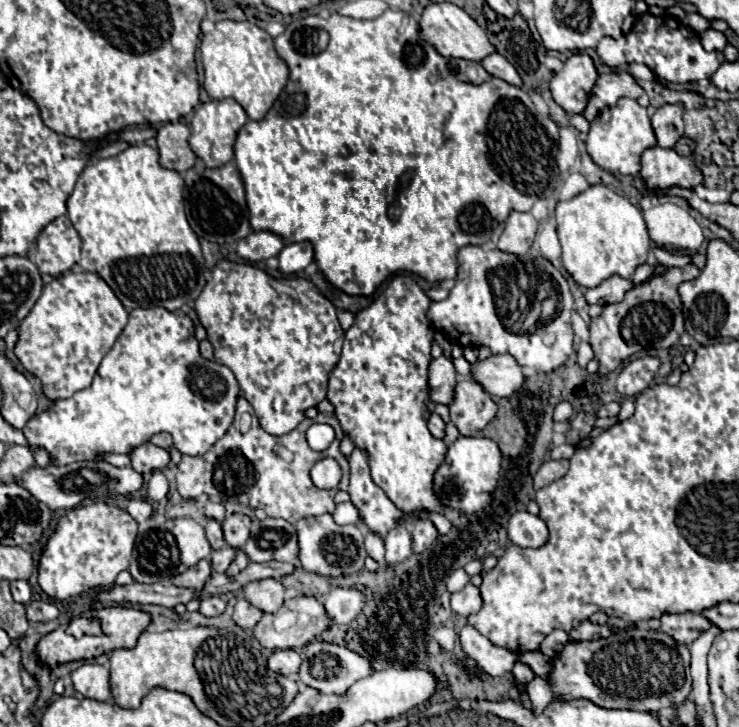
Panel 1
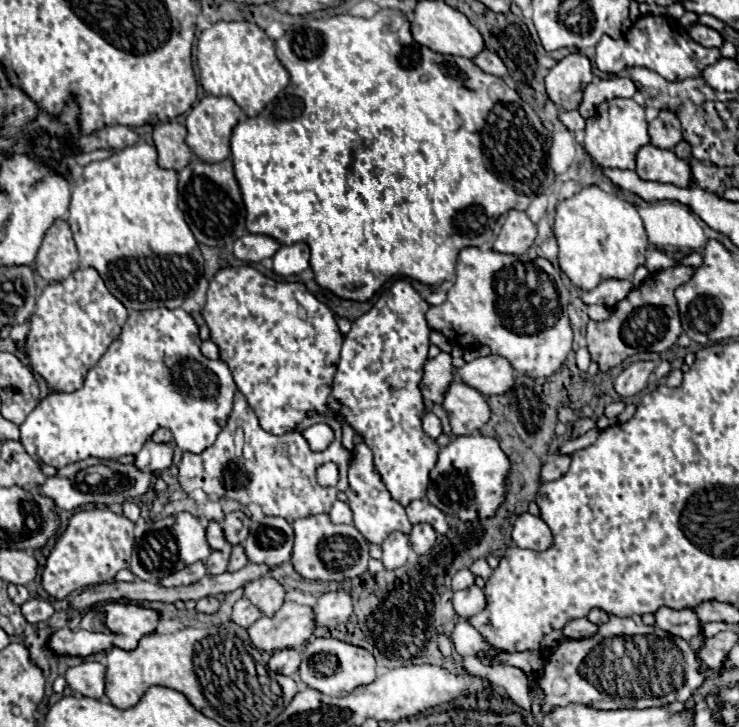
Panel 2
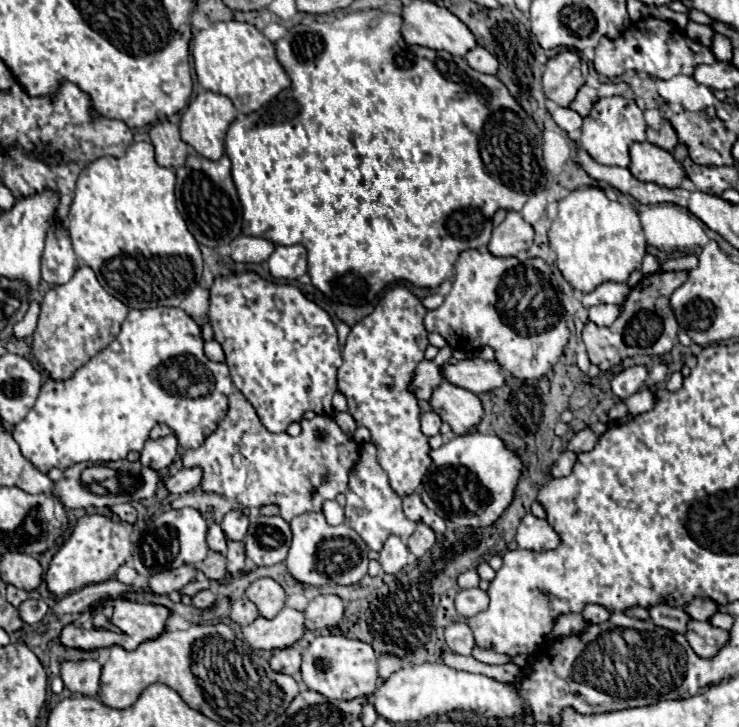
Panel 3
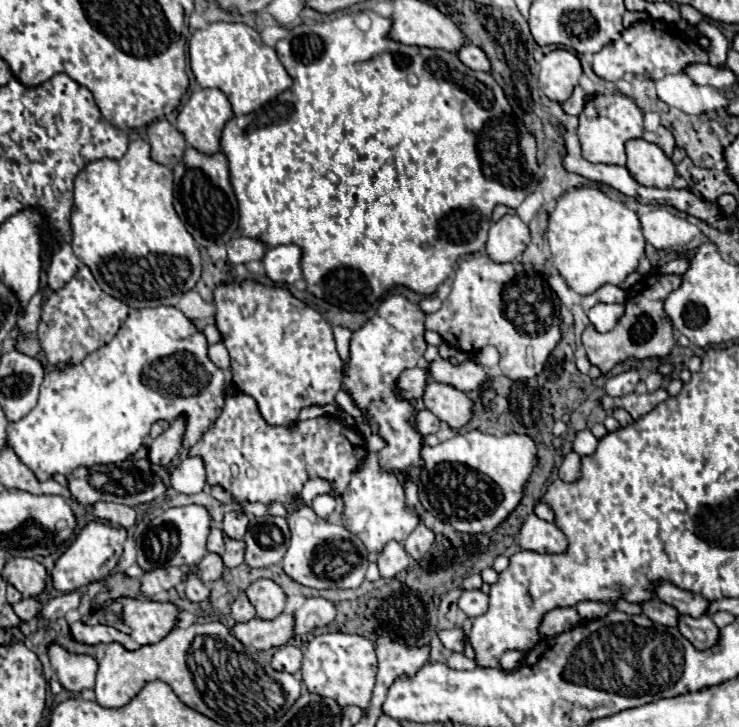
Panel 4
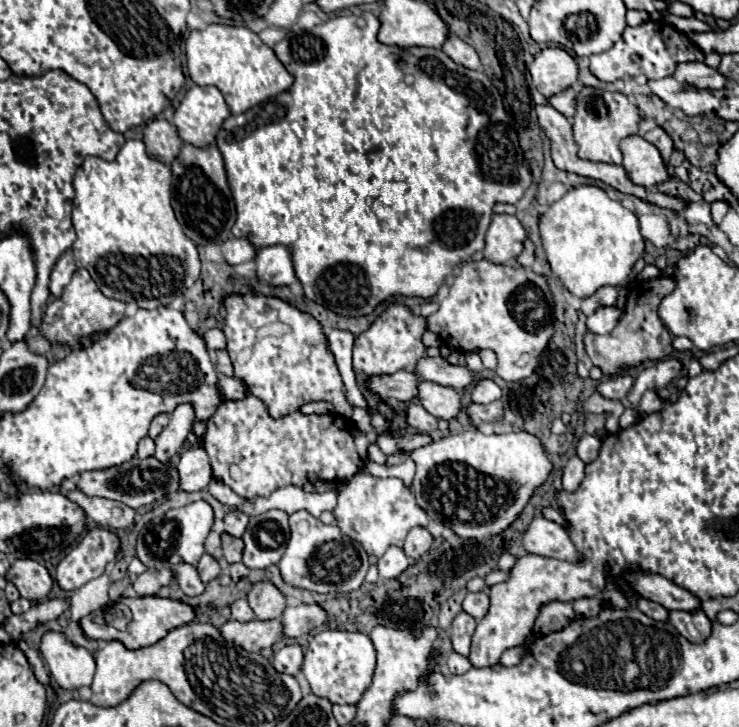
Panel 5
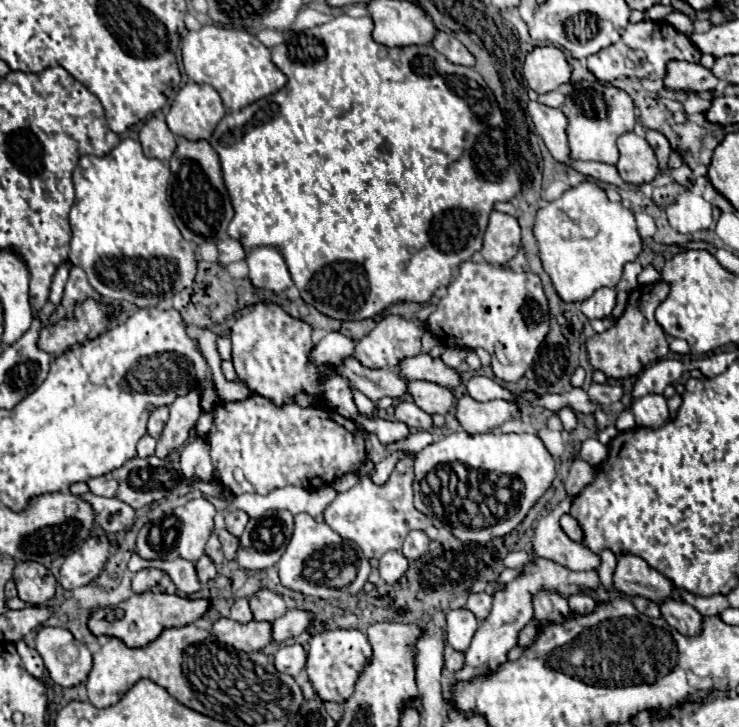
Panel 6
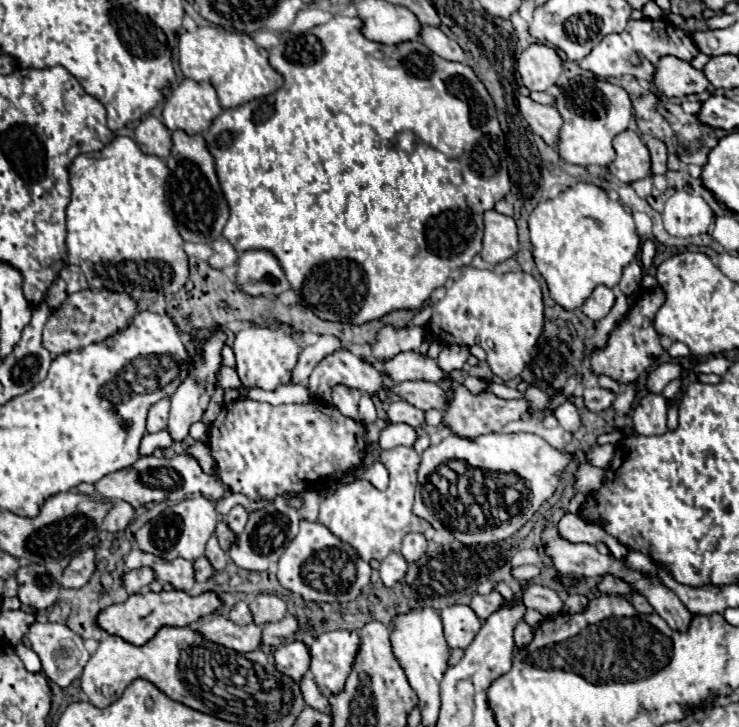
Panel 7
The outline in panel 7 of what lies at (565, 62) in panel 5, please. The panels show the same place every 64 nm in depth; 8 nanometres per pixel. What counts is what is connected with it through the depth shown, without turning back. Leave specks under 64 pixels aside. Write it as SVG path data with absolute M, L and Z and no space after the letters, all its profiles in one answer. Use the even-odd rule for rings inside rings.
M532 44L520 54L518 72L530 92L544 92L564 74L562 58L552 46Z

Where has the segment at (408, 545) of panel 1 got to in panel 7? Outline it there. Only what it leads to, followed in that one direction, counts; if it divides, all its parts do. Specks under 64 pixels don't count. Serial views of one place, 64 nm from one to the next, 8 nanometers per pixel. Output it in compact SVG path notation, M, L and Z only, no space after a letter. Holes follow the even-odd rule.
M392 552L388 554L384 560L382 560L382 566L380 566L380 578L386 586L394 586L398 580L404 578L408 570L408 564L404 560L404 556Z

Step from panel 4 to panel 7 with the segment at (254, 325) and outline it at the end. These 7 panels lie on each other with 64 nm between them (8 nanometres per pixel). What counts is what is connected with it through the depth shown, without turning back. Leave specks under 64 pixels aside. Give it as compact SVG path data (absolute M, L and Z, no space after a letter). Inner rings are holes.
M258 324L252 328L244 328L234 338L234 354L236 354L236 372L242 380L244 388L262 388L274 392L282 384L292 384L292 372L300 358L300 332L296 332L290 324ZM336 384L336 388L332 388L334 406L348 418L358 416L358 398L360 398L360 392L356 392L354 388L348 388L344 384Z

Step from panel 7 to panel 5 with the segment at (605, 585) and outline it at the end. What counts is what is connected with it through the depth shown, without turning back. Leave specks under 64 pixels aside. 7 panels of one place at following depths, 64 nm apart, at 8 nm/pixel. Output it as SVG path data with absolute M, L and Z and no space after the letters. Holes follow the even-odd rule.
M640 576L640 580L636 580L636 592L640 592L642 598L658 602L668 610L696 612L702 604L700 598L692 596L692 592L672 584L672 580L664 576Z

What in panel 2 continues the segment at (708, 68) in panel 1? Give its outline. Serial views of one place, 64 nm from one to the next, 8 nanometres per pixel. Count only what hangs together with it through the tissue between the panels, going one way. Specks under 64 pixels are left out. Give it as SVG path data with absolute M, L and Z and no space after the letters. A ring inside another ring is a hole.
M642 16L623 36L614 40L604 36L596 46L596 64L600 70L618 74L625 68L646 66L658 72L666 80L684 80L684 78L700 78L706 66L712 66L722 58L718 48L704 48L688 36L684 26L678 26L678 20L672 16Z

